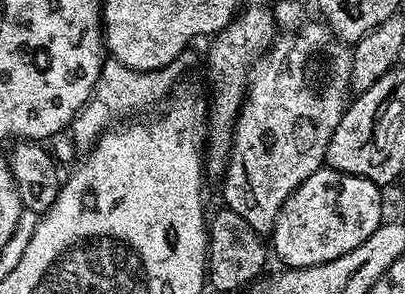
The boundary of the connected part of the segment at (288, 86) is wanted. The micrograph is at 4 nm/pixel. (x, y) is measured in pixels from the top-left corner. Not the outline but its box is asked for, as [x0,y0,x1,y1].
[222,21,353,236]

